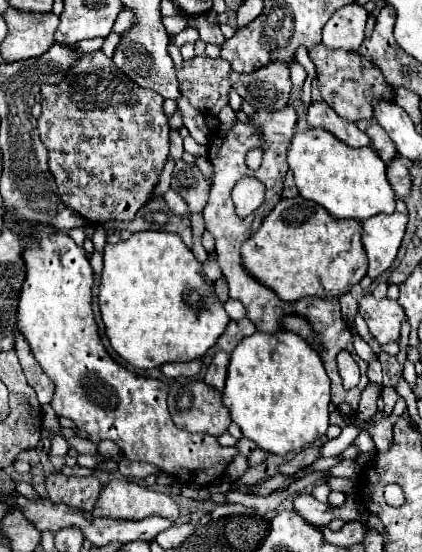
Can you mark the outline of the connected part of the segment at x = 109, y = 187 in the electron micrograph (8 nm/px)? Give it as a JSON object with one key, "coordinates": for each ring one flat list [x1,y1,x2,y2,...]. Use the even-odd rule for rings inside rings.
{"coordinates":[[94,51,94,53,84,55,84,59,80,59,70,69,70,73,66,77,68,79,62,81,62,83,58,83,58,85,46,85,46,87,42,87,42,115,38,117,40,139,42,139,44,147,48,149,48,167,50,167,52,177,56,179,56,185,58,185,58,191,60,191,60,197,62,197,62,203,68,209,84,215,92,223,106,223,110,219,132,221,134,215,136,215,136,211,148,201,148,195,154,191,154,187,156,187,156,183,160,179,160,173,164,169,164,163,168,159,168,151,170,151,168,133,170,133,170,127,168,127,168,119,162,113,162,101,164,99,156,91,140,89,134,81,130,81,126,75,122,75,122,71,118,71,118,67,114,67,114,61,110,57,106,57,102,51]]}

